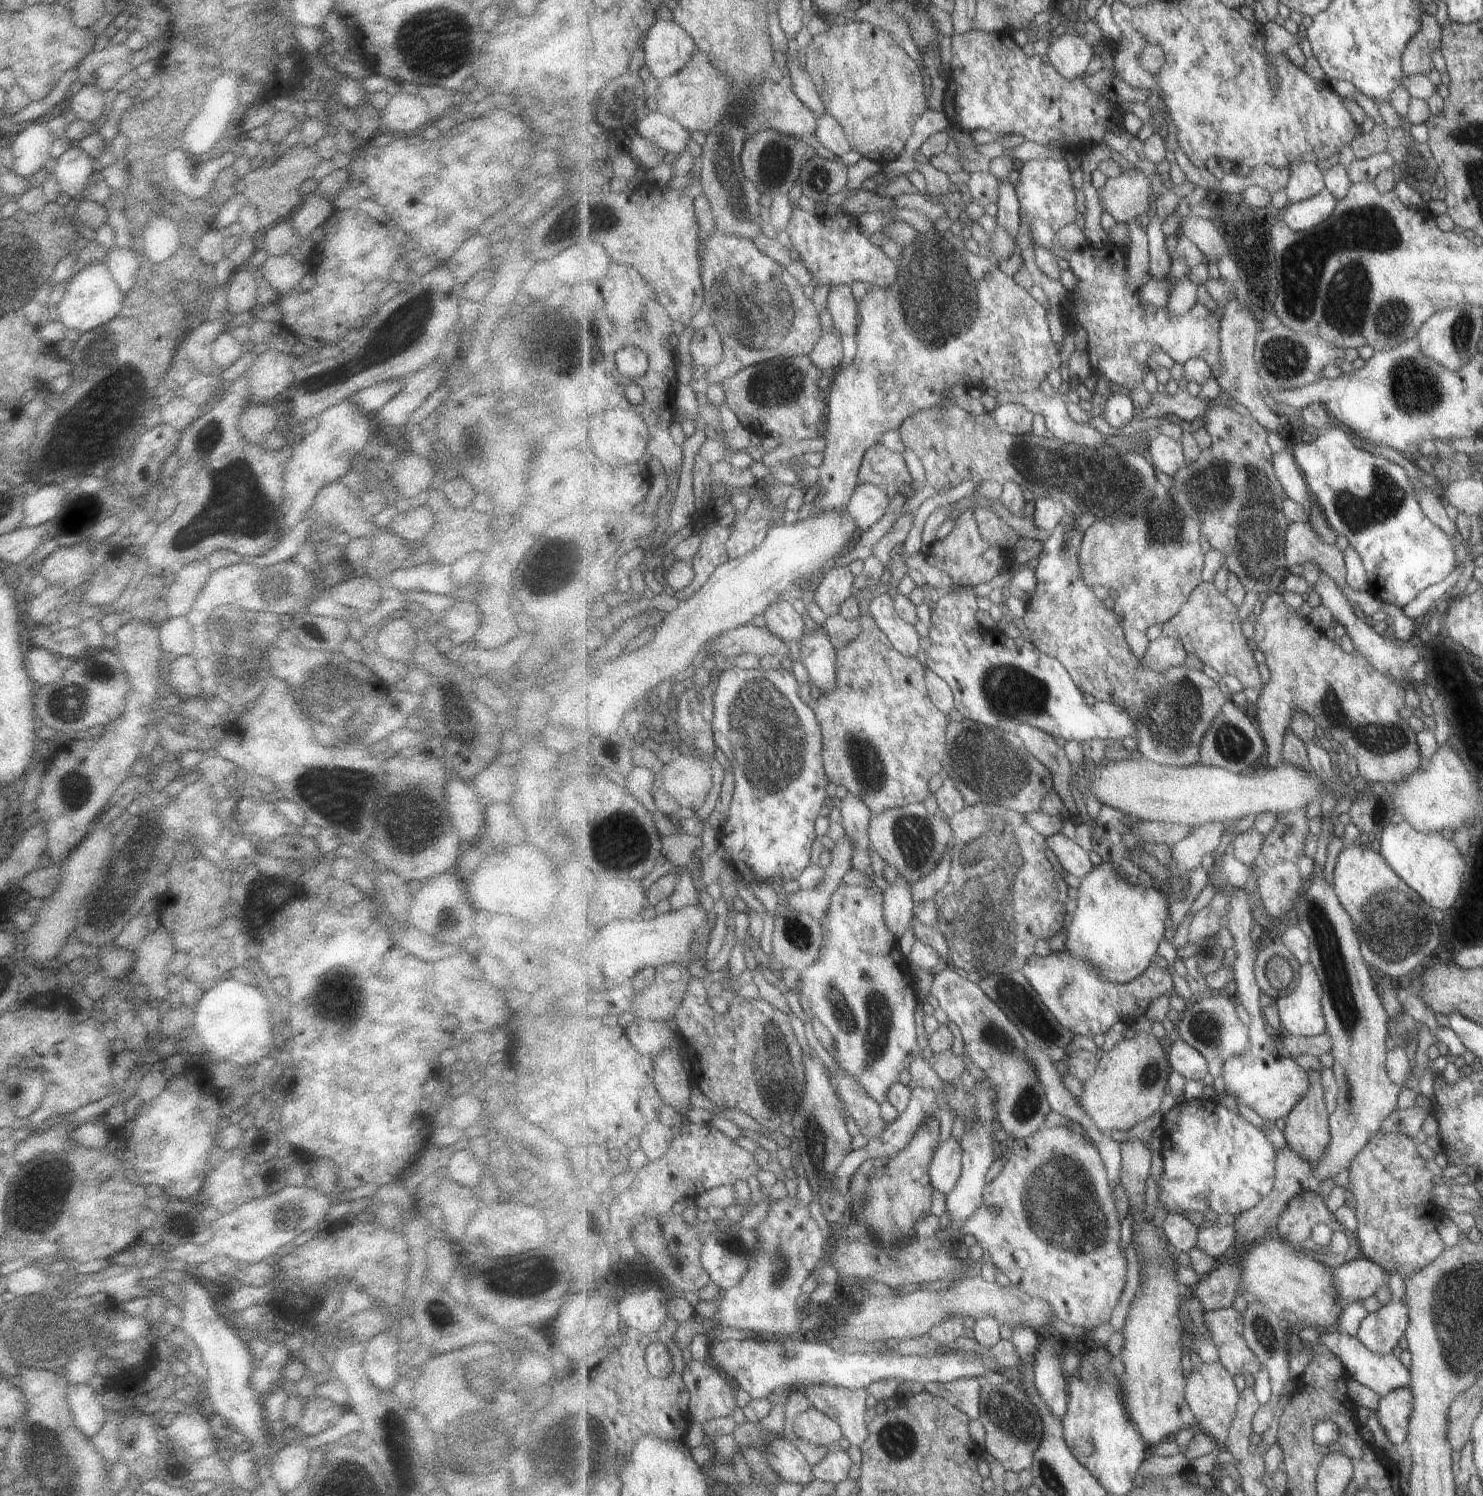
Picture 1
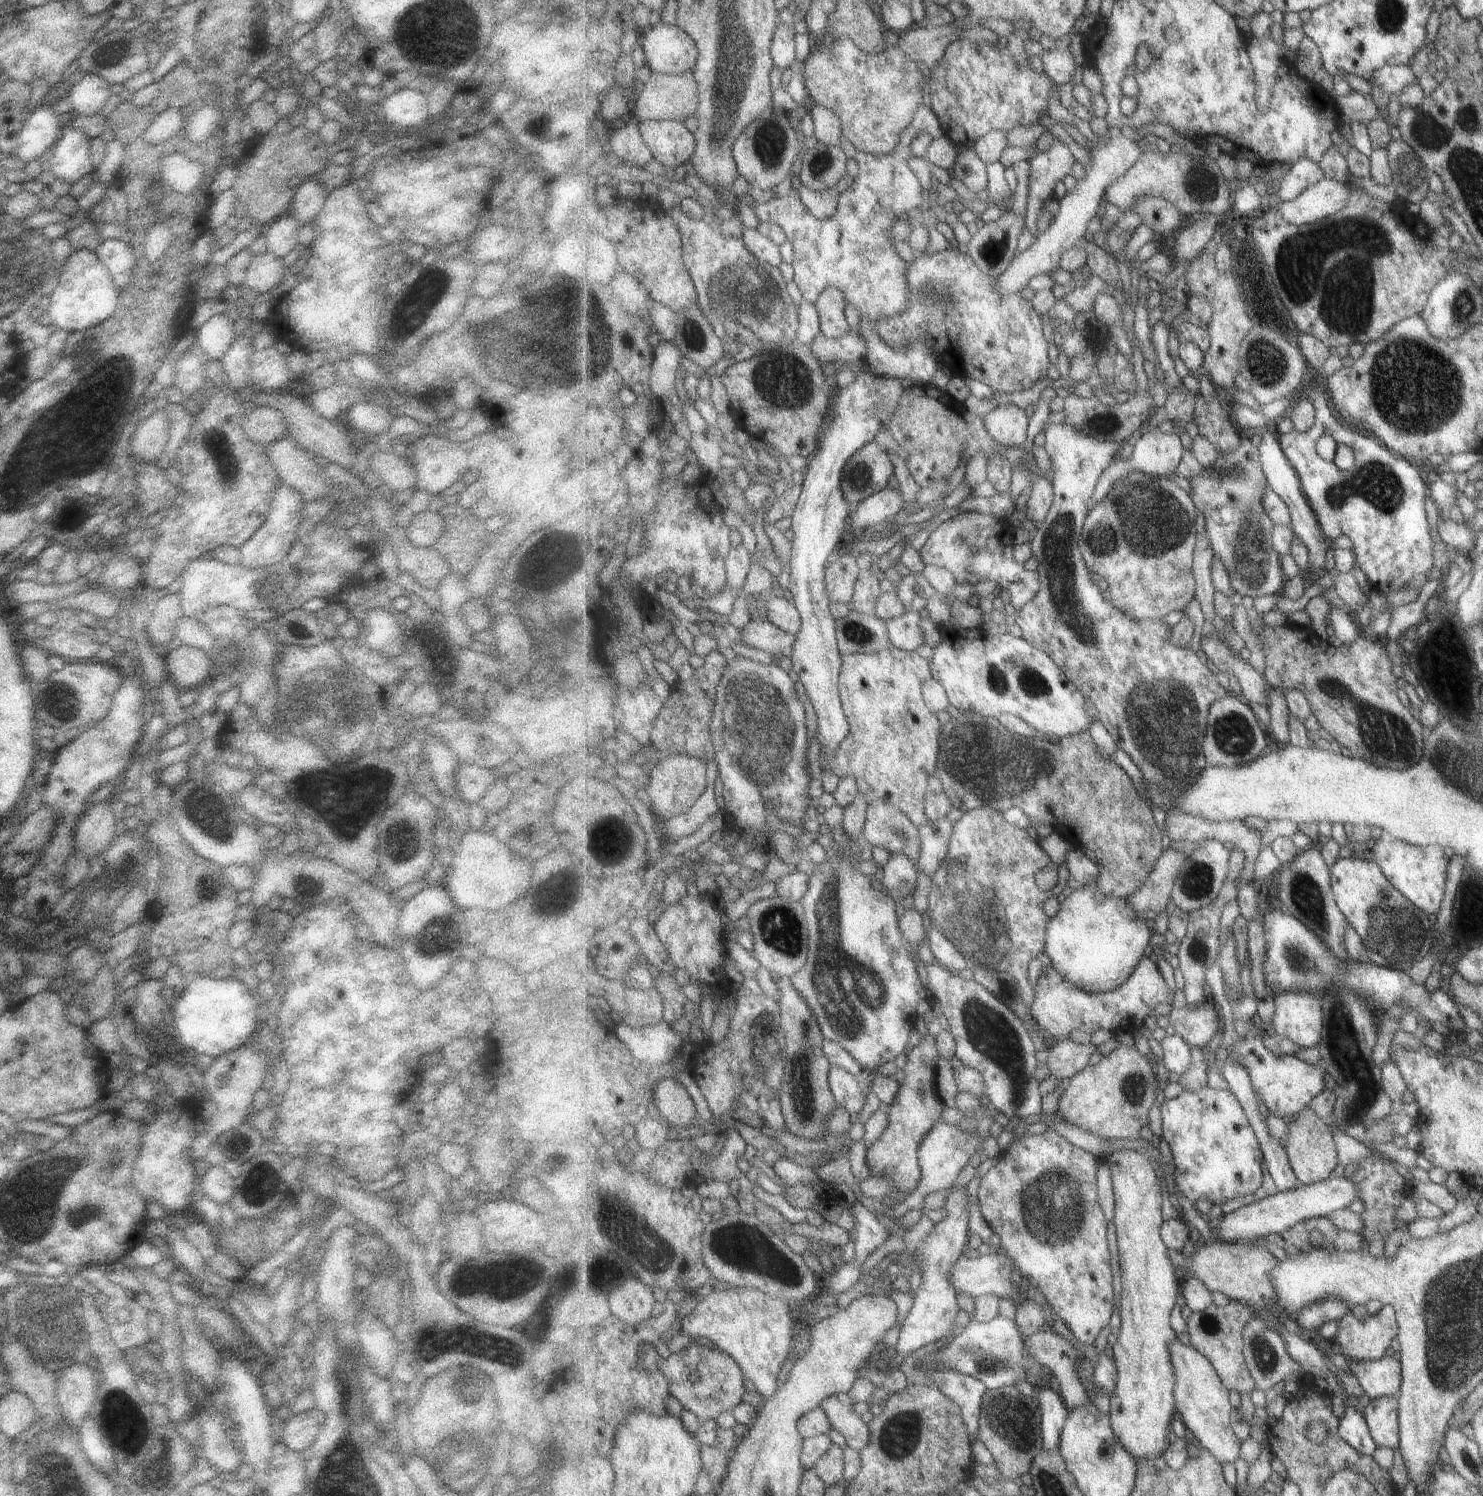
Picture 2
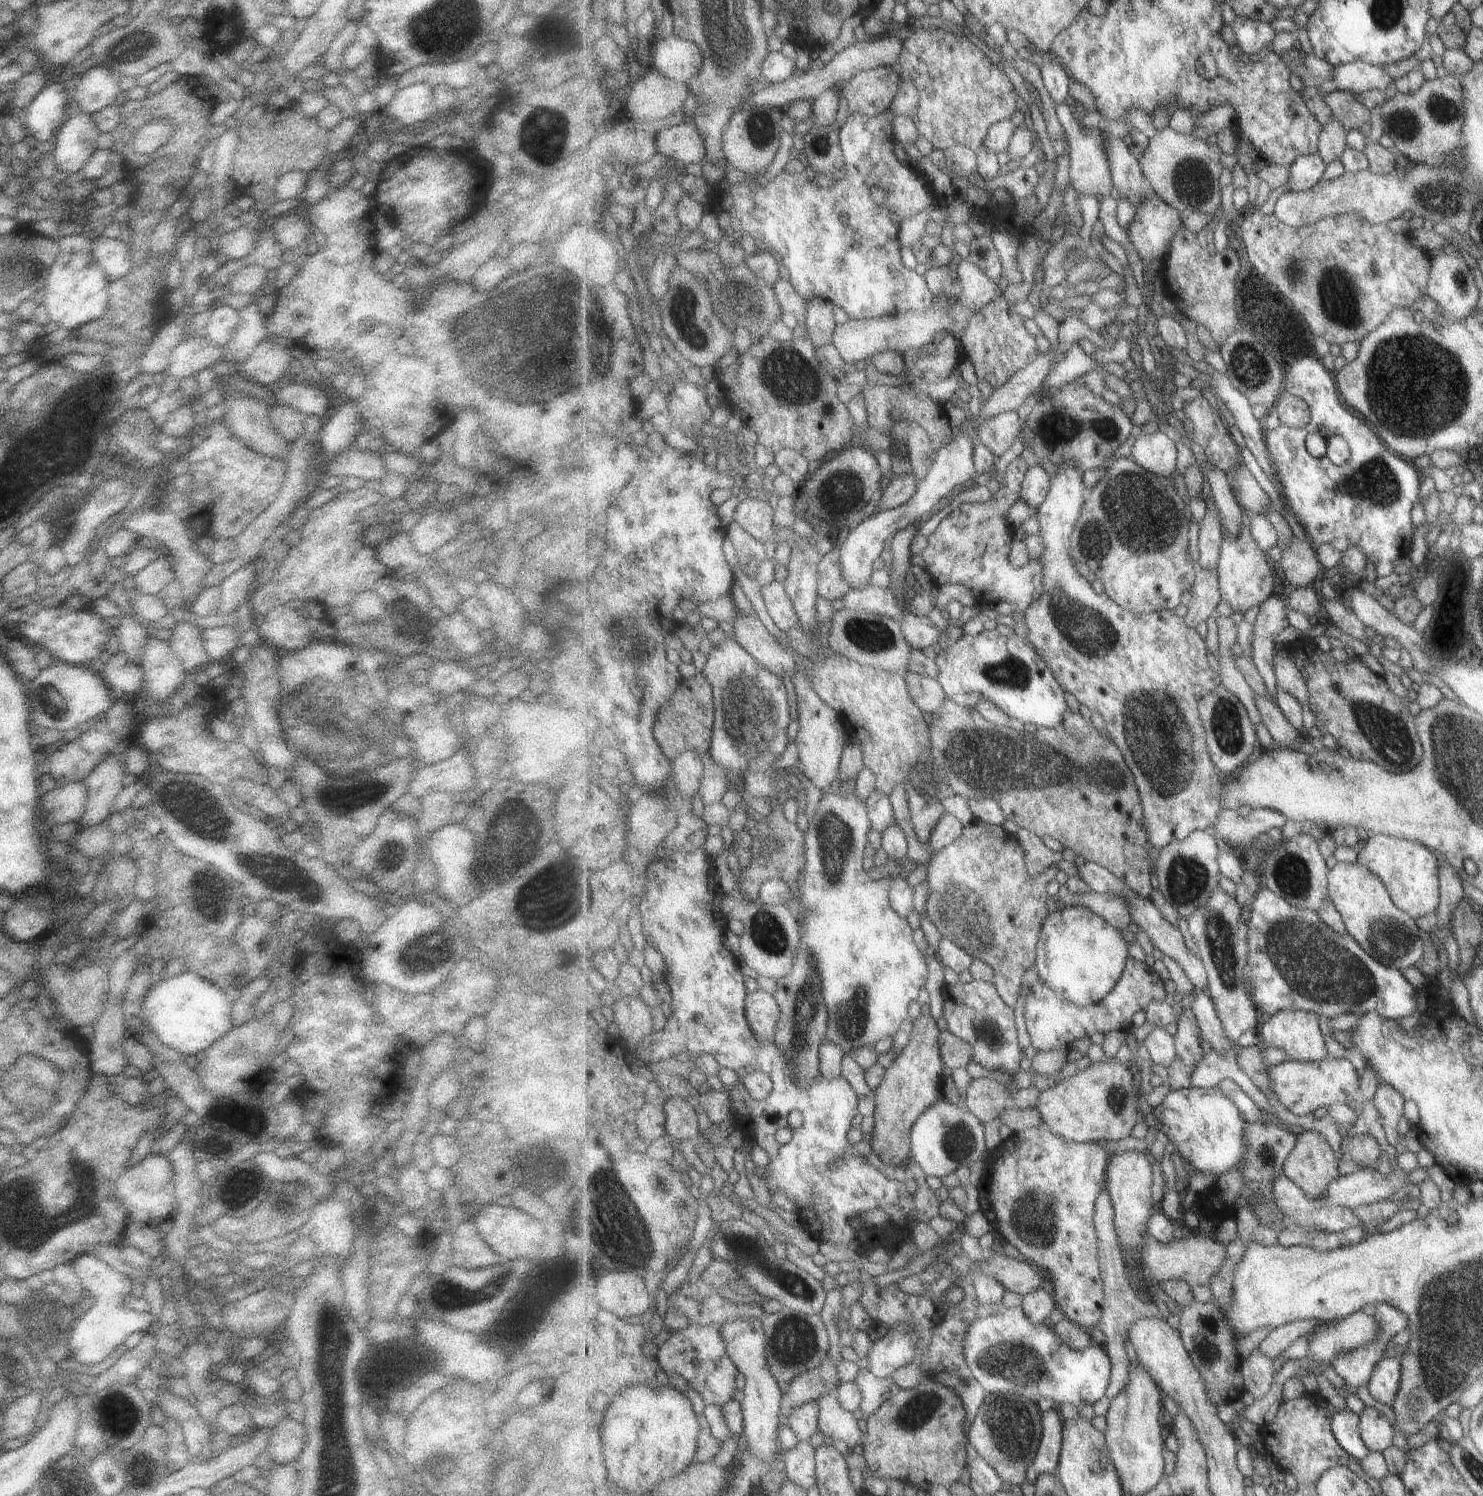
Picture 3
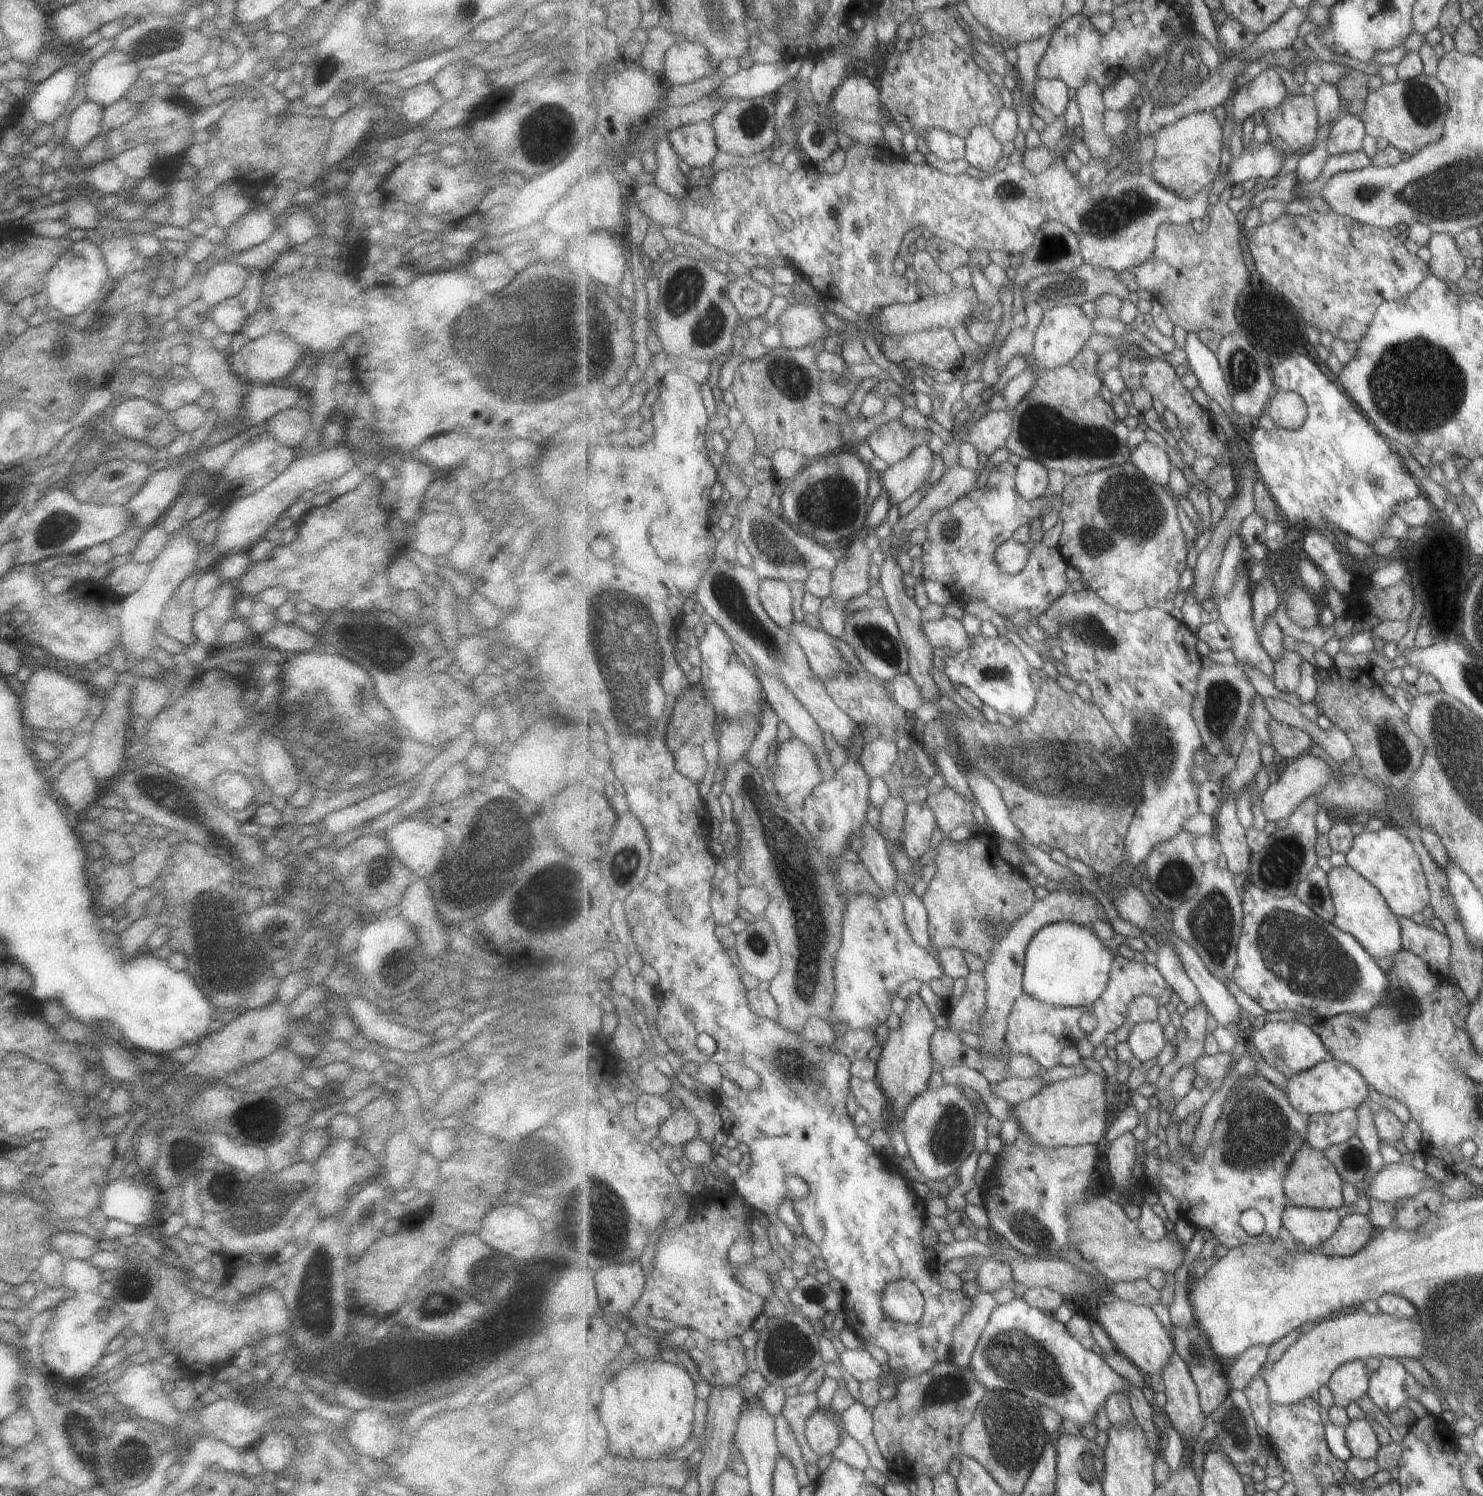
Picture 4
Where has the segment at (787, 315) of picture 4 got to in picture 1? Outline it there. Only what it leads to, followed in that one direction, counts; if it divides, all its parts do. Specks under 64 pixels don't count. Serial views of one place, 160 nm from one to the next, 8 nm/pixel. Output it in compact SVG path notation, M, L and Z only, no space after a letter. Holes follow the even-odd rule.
M850 284L832 286L826 300L826 308L839 334L851 335L857 332L860 325L860 308L859 303L853 299Z

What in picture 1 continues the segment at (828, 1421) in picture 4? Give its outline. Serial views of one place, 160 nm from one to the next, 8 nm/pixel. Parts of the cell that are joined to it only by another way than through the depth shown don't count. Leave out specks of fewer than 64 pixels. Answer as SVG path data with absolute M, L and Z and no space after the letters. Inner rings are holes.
M814 1384L806 1388L806 1397L812 1402L812 1406L827 1413L827 1416L834 1418L842 1428L844 1437L851 1445L861 1446L869 1436L867 1412L867 1392L866 1388L850 1389L839 1385Z

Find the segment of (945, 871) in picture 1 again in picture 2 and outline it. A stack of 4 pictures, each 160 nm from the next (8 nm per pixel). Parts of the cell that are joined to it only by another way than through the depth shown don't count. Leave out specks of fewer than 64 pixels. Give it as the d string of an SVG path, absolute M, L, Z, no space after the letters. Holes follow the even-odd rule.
M950 816L920 826L921 858L916 868L933 878L947 858L955 820Z

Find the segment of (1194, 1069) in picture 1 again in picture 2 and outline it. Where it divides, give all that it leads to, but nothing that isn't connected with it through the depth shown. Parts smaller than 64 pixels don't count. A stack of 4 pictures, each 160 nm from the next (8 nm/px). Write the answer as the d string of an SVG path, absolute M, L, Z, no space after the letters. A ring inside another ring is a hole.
M1177 1034L1165 1038L1160 1043L1162 1062L1169 1072L1182 1075L1193 1064L1192 1046L1182 1036Z

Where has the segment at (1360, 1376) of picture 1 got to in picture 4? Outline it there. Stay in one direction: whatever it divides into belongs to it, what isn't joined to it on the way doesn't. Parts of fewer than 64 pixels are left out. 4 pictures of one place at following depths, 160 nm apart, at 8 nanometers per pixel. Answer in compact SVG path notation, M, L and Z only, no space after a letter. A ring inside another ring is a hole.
M1385 1357L1372 1373L1367 1395L1378 1408L1390 1414L1403 1406L1405 1400L1421 1394L1423 1387L1397 1357Z

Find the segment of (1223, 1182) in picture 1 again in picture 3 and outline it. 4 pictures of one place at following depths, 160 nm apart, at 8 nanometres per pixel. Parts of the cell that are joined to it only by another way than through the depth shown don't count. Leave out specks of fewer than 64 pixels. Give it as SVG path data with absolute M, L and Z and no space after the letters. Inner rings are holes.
M1189 1087L1176 1091L1170 1091L1164 1100L1152 1109L1152 1116L1156 1123L1160 1124L1161 1130L1169 1138L1181 1160L1187 1162L1186 1166L1192 1171L1223 1176L1229 1170L1235 1170L1244 1160L1248 1140L1246 1139L1245 1114L1233 1104L1231 1099L1217 1088Z

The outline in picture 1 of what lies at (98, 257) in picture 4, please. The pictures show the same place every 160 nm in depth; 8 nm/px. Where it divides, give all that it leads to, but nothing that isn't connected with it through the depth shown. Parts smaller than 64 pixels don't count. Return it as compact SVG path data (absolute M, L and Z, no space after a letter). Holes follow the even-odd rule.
M105 264L89 265L70 276L71 282L67 283L58 299L58 313L60 322L67 329L75 328L79 332L87 332L97 328L109 320L113 320L121 310L120 288L115 284Z

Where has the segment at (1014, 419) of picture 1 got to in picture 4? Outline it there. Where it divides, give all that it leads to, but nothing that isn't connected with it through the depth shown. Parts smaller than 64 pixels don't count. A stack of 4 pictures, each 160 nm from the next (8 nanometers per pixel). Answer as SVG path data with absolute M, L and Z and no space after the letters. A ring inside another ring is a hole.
M989 411L971 430L963 434L963 441L974 444L984 455L1006 446L1013 430L1015 411Z

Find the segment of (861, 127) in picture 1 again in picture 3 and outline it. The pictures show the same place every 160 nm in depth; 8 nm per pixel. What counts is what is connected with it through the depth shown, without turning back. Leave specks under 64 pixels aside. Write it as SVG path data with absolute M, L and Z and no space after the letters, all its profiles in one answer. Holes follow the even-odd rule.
M881 65L866 71L861 71L852 76L844 86L839 87L839 94L841 100L841 94L848 103L848 109L851 113L861 113L868 117L876 117L877 115L884 114L889 111L892 102L896 99L896 96L900 92L900 74L897 66L894 65Z

